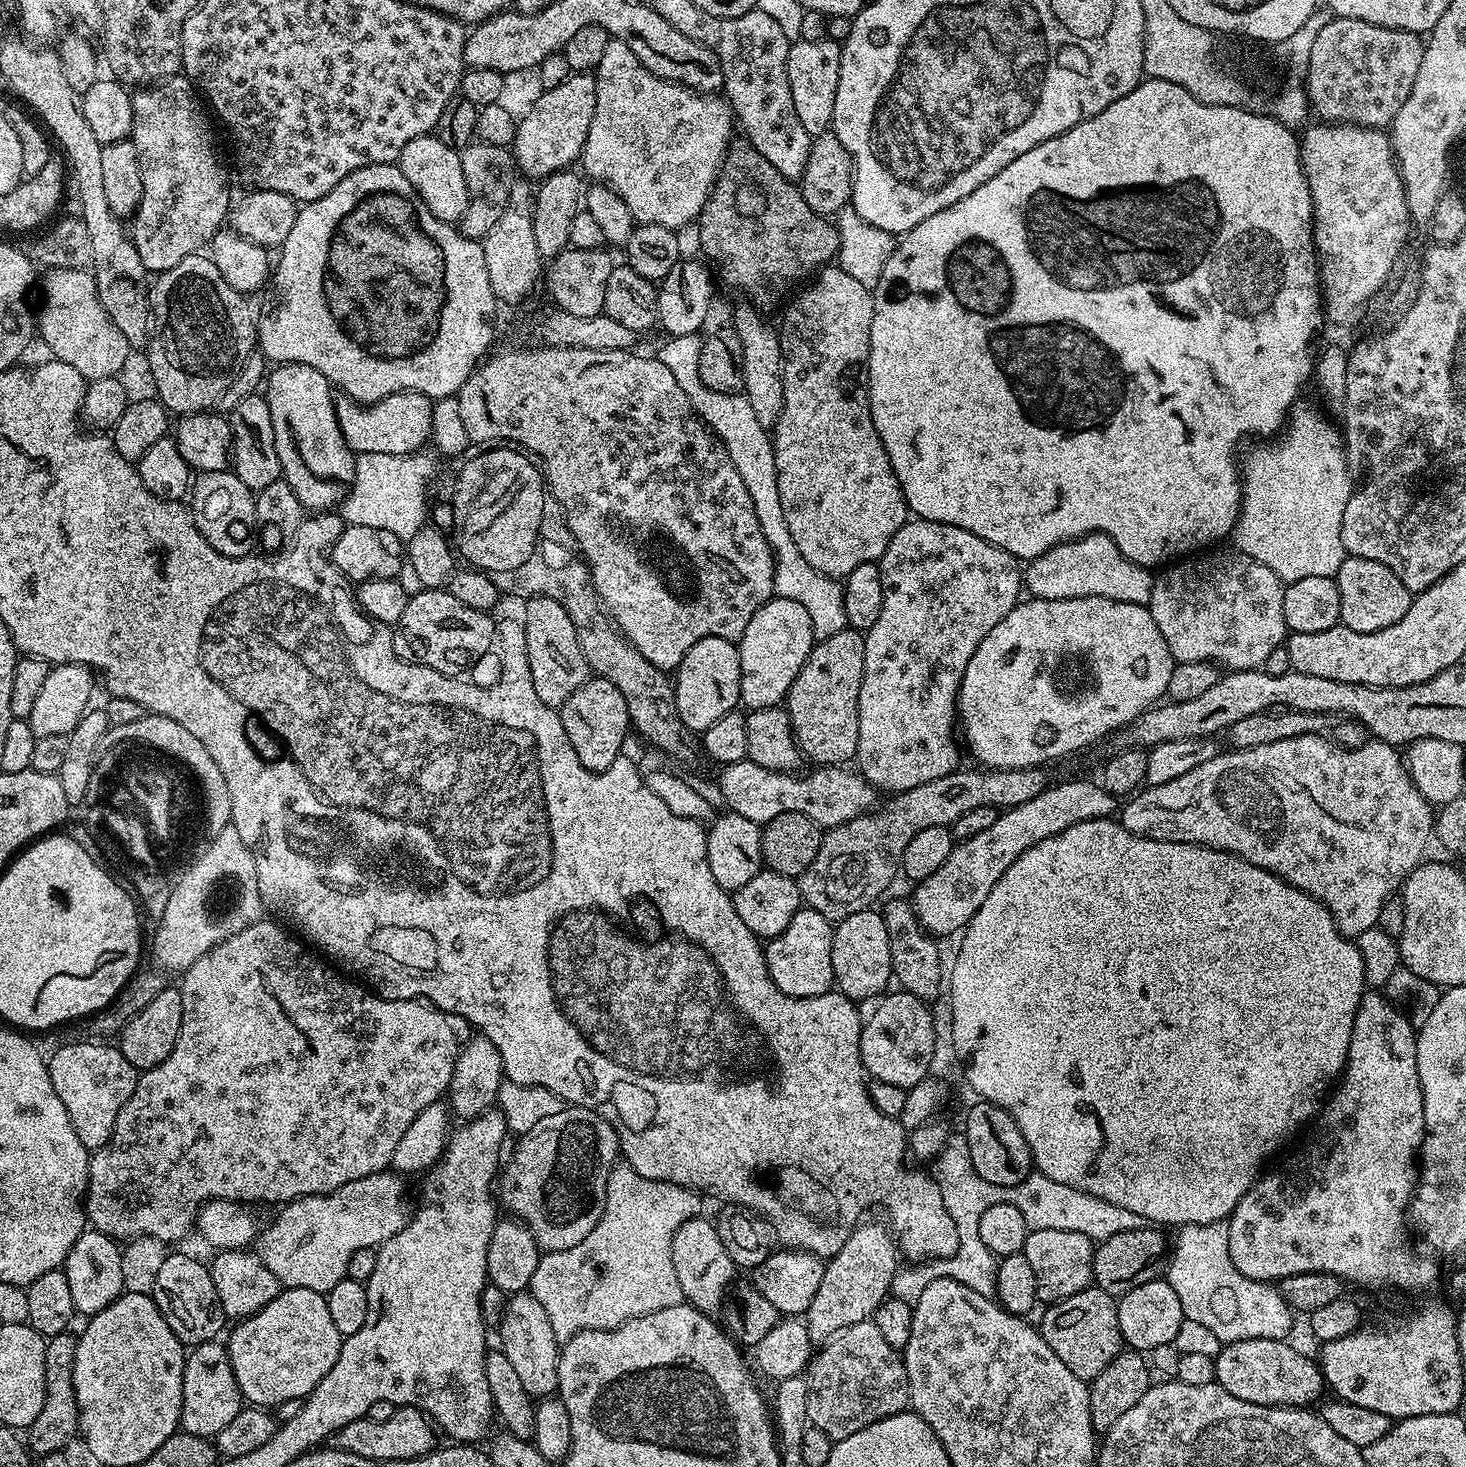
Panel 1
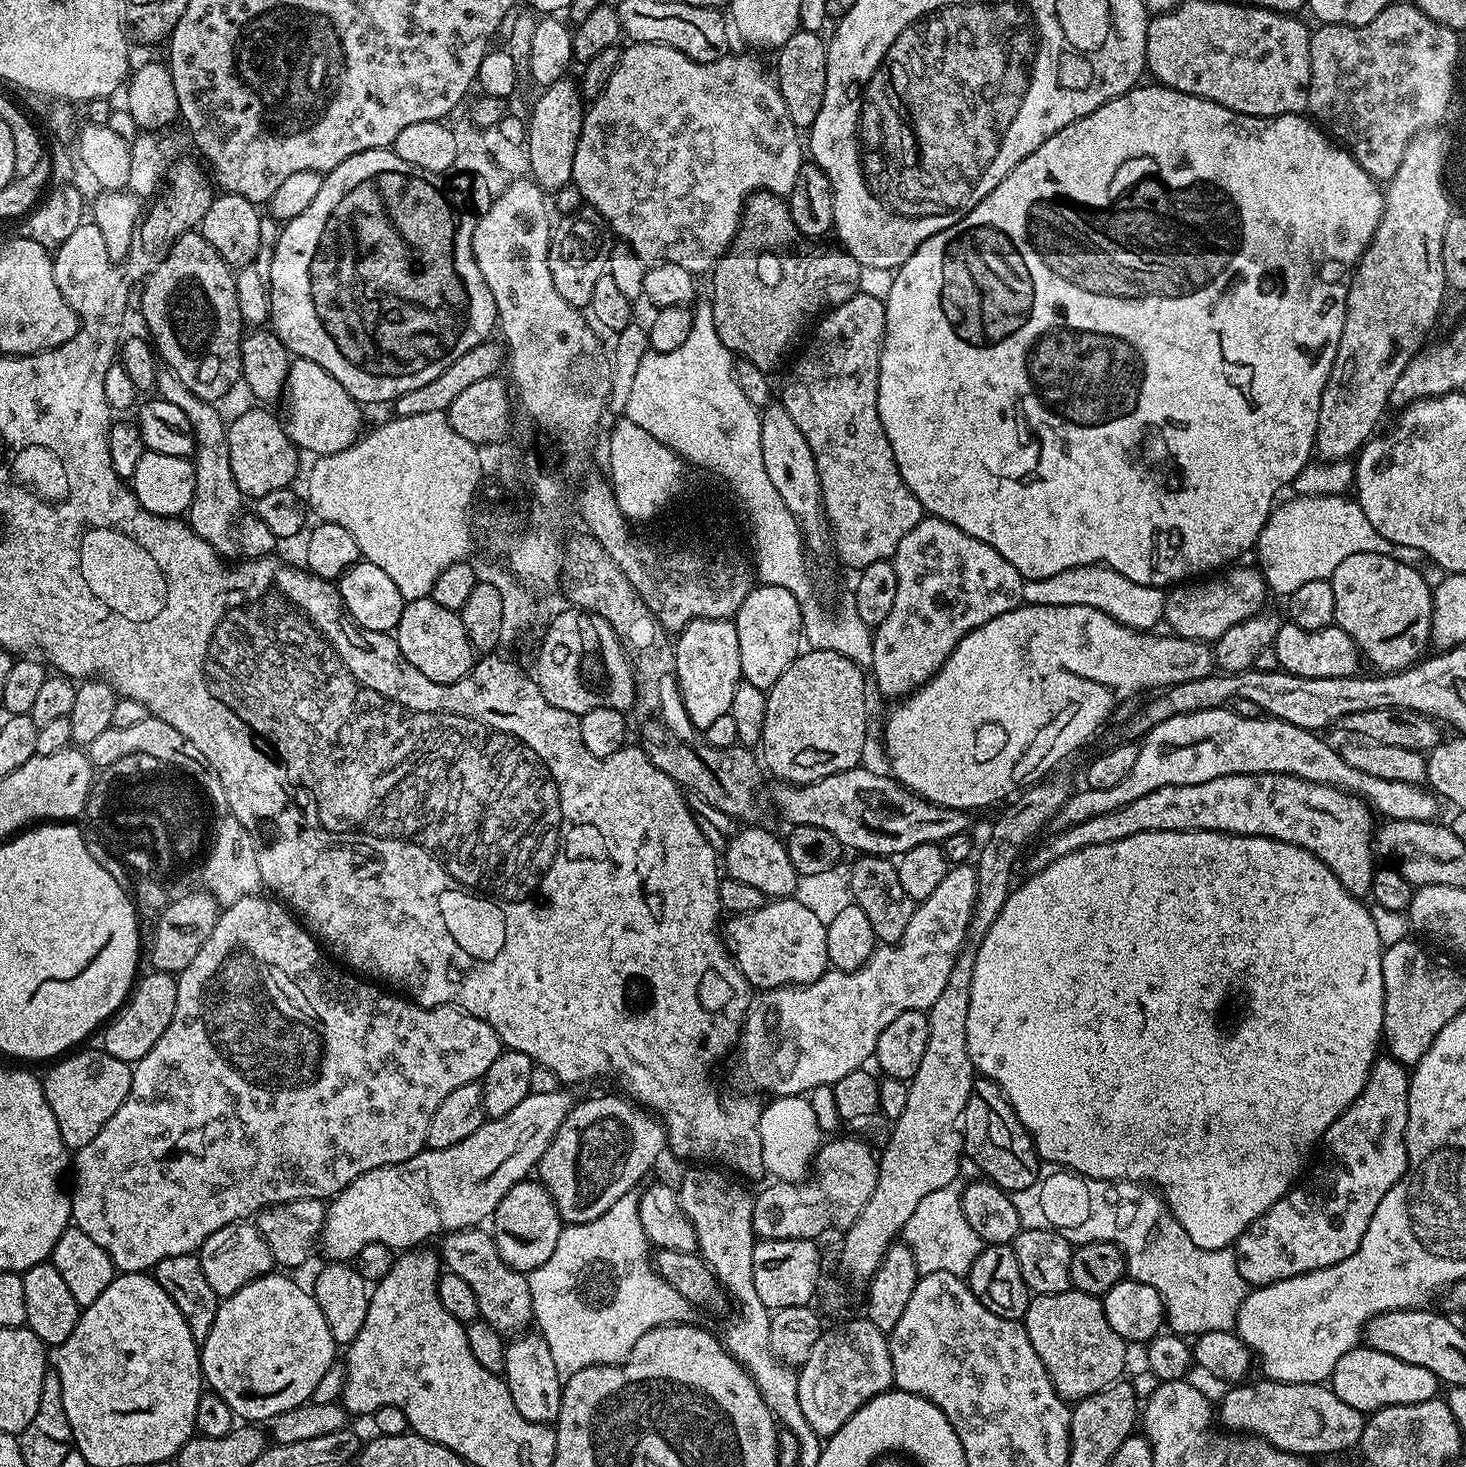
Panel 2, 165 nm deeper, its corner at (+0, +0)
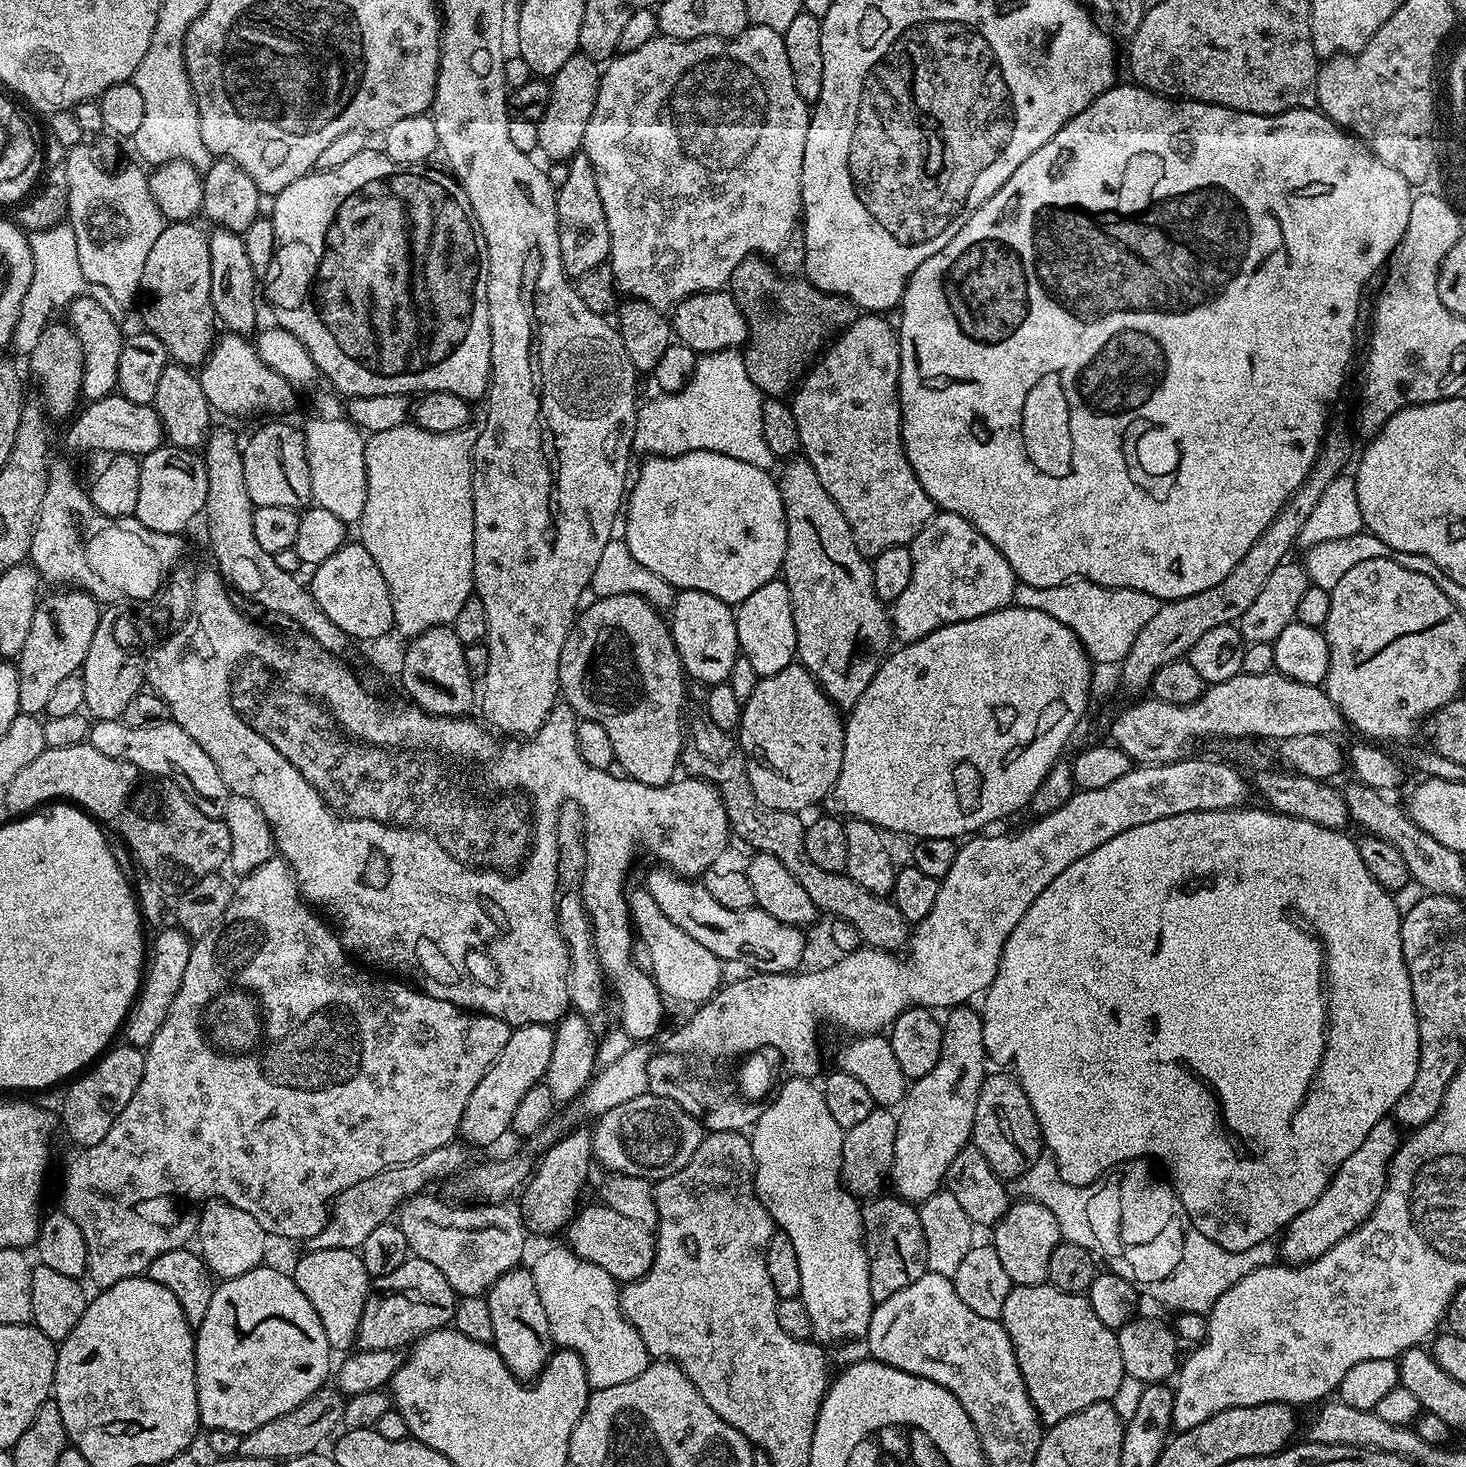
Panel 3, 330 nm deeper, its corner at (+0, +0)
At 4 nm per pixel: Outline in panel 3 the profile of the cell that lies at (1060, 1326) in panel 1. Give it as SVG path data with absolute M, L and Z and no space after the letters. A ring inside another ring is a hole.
M1047 1282L1042 1284L1017 1284L1002 1306L1000 1320L1014 1346L1016 1361L1024 1379L1030 1402L1040 1415L1040 1423L1051 1426L1078 1414L1086 1406L1111 1402L1118 1394L1118 1386L1125 1376L1122 1358L1119 1357L1117 1333L1107 1328L1094 1314L1087 1295L1063 1292Z

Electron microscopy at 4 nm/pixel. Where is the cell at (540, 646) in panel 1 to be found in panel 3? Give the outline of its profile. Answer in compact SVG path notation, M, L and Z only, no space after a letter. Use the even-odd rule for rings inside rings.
M638 594L602 596L591 602L593 604L588 609L585 607L579 613L562 646L558 678L563 703L577 717L598 722L598 726L606 726L606 734L610 734L610 742L614 746L615 763L618 768L620 764L619 771L625 777L655 788L671 784L678 776L676 767L680 764L684 744L686 748L684 703L688 700L689 681L669 621L660 617L663 616L661 609L655 608Z

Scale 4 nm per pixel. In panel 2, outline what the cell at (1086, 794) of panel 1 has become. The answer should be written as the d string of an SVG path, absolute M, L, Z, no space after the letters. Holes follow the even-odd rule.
M1211 708L1198 710L1194 714L1178 714L1174 718L1166 718L1166 722L1158 722L1139 741L1140 753L1138 762L1130 769L1130 774L1118 782L1118 786L1110 786L1110 790L1094 790L1084 786L1082 790L1073 791L1062 807L1058 810L1054 824L1057 829L1069 828L1071 824L1086 822L1086 818L1098 818L1098 814L1110 814L1110 810L1118 810L1136 802L1138 798L1146 798L1146 794L1154 794L1154 790L1162 790L1166 786L1194 786L1198 782L1210 782L1210 778L1226 778L1234 774L1290 774L1315 784L1325 784L1331 788L1340 788L1343 792L1351 792L1360 797L1369 808L1381 817L1390 820L1423 820L1435 821L1436 811L1441 801L1427 787L1408 782L1386 782L1386 778L1374 778L1374 774L1362 774L1362 770L1354 770L1350 762L1346 762L1339 751L1336 752L1323 740L1323 735L1306 730L1302 726L1294 726L1290 722L1273 720L1267 714L1259 714L1256 718L1242 718L1241 714L1232 712L1231 708Z

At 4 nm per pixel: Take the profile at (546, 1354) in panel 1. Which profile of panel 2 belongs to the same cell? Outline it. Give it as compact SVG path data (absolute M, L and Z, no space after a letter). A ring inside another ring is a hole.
M479 1227L463 1228L460 1232L447 1233L439 1241L438 1255L447 1271L458 1274L474 1290L474 1298L478 1298L480 1319L490 1322L494 1330L501 1334L520 1334L525 1331L527 1324L533 1323L532 1299L527 1275L516 1272L502 1258L496 1249L495 1239L488 1236Z

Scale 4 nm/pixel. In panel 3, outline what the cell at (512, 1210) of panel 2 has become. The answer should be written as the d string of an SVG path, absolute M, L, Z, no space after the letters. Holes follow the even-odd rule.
M586 1131L584 1132L572 1132L569 1134L569 1136L564 1136L561 1138L560 1141L557 1142L556 1145L553 1146L552 1149L549 1150L548 1153L545 1154L544 1157L540 1160L540 1165L537 1166L537 1168L534 1168L534 1171L527 1177L526 1183L523 1185L522 1193L524 1192L524 1208L522 1207L522 1219L526 1225L527 1231L529 1233L532 1232L556 1232L565 1227L575 1217L577 1211L578 1211L578 1203L576 1204L576 1199L580 1196L580 1187L584 1184L584 1175L588 1172L588 1160L590 1164L590 1157L592 1156L592 1137L589 1135L589 1133Z

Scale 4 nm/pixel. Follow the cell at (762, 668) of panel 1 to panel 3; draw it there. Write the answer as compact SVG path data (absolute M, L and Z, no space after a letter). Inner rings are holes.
M777 578L759 588L734 612L740 652L754 666L757 677L773 676L793 667L796 655L796 627L788 585Z

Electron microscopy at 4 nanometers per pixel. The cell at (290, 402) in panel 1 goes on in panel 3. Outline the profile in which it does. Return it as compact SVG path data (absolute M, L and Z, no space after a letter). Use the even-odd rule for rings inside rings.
M216 228L209 235L210 246L210 302L216 311L217 321L224 324L234 336L251 337L257 331L256 326L256 284L258 277L250 266L246 255L243 235L225 228Z

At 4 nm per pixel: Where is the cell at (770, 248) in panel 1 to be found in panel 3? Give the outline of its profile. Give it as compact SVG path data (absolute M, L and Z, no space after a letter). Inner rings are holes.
M749 258L737 266L730 281L730 291L746 318L748 338L742 355L746 374L758 391L768 398L780 398L799 385L810 365L856 321L858 309L842 296L832 296L818 290L804 278L780 275L767 259Z

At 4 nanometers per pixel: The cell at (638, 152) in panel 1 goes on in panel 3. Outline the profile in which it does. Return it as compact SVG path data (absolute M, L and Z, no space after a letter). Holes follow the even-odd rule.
M761 24L731 38L703 36L697 40L673 40L660 34L646 42L646 46L620 52L607 61L600 74L594 112L586 123L582 152L590 158L598 178L598 194L602 197L602 210L606 210L606 226L610 226L610 263L617 289L625 297L649 303L659 310L671 310L695 292L721 291L731 281L737 266L753 254L774 258L802 220L802 154L806 154L809 119L810 105L798 94L798 86L794 86L783 35Z

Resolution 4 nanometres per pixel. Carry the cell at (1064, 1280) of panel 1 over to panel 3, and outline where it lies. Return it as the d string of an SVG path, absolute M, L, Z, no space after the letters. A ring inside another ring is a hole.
M1020 1198L1009 1203L1008 1212L991 1229L990 1243L996 1249L1013 1285L1042 1284L1048 1279L1050 1254L1062 1242L1058 1218L1036 1200Z

